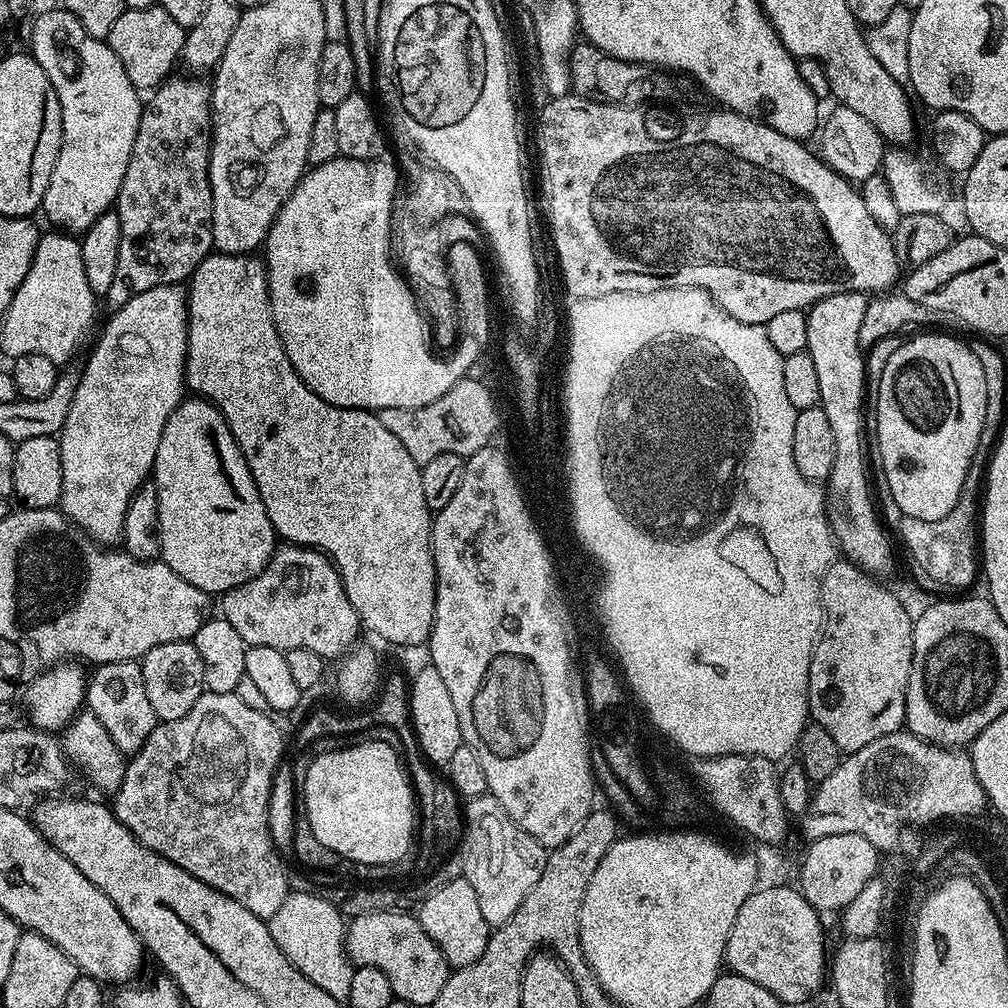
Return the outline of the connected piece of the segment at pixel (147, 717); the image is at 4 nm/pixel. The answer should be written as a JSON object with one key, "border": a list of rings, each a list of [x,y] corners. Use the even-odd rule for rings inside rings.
{"border":[[[135,660],[110,662],[99,665],[93,672],[96,673],[93,676],[91,673],[86,680],[87,711],[92,712],[94,718],[98,718],[98,722],[102,722],[102,726],[106,726],[110,738],[114,738],[114,746],[118,746],[118,750],[122,750],[125,757],[131,758],[136,755],[138,750],[142,750],[146,738],[150,738],[150,734],[155,730],[158,723],[154,710],[146,699],[146,682],[142,682],[142,670],[139,663]]]}

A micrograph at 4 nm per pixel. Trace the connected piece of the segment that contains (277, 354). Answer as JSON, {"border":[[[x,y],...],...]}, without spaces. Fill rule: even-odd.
{"border":[[[209,254],[195,270],[186,284],[188,294],[188,362],[186,365],[186,384],[193,393],[203,399],[212,401],[220,413],[226,418],[246,462],[250,466],[250,474],[258,486],[258,494],[266,506],[266,514],[274,526],[277,537],[289,544],[298,544],[301,548],[317,548],[325,552],[332,565],[342,578],[342,586],[346,590],[346,598],[350,598],[350,606],[358,614],[361,625],[368,628],[376,636],[381,636],[388,644],[401,644],[404,648],[412,648],[415,644],[427,645],[428,636],[432,633],[434,622],[434,606],[436,605],[436,567],[432,557],[432,517],[433,513],[426,506],[426,498],[422,498],[421,465],[406,454],[406,446],[382,426],[379,415],[358,408],[340,408],[337,404],[327,404],[322,397],[314,394],[304,385],[302,378],[294,370],[290,358],[286,358],[284,343],[272,320],[272,307],[268,301],[268,274],[263,259],[252,254],[229,256],[227,254]]]}

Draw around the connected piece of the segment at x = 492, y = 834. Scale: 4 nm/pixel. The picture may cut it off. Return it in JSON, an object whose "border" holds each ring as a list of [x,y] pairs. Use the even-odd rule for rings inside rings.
{"border":[[[492,795],[471,797],[463,805],[463,809],[463,879],[468,880],[470,886],[474,886],[474,894],[478,894],[478,907],[482,910],[482,918],[486,918],[489,926],[499,926],[514,918],[514,910],[522,906],[522,898],[526,898],[534,882],[542,878],[548,852],[543,844],[530,838],[526,830],[513,822],[510,814],[502,810],[502,806]]]}

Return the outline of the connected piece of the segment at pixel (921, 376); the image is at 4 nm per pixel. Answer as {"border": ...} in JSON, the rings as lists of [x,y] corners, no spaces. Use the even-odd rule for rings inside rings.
{"border":[[[940,334],[944,336],[916,336],[913,340],[905,339],[890,354],[886,362],[886,370],[882,373],[881,385],[878,386],[877,404],[877,434],[878,447],[882,454],[883,469],[886,470],[886,481],[890,484],[891,503],[896,504],[899,515],[910,518],[920,518],[922,522],[936,522],[938,519],[946,517],[950,510],[954,509],[954,504],[958,502],[962,493],[962,486],[966,482],[966,474],[970,466],[977,459],[976,452],[980,448],[980,439],[984,429],[984,419],[986,418],[986,377],[982,375],[982,362],[974,358],[971,347],[967,343],[948,336],[952,334]]]}

